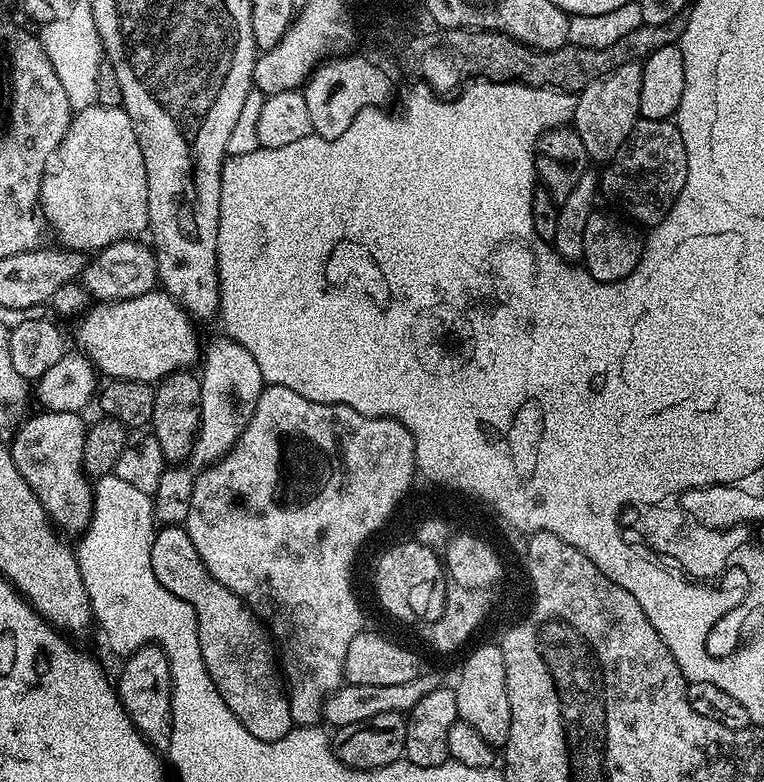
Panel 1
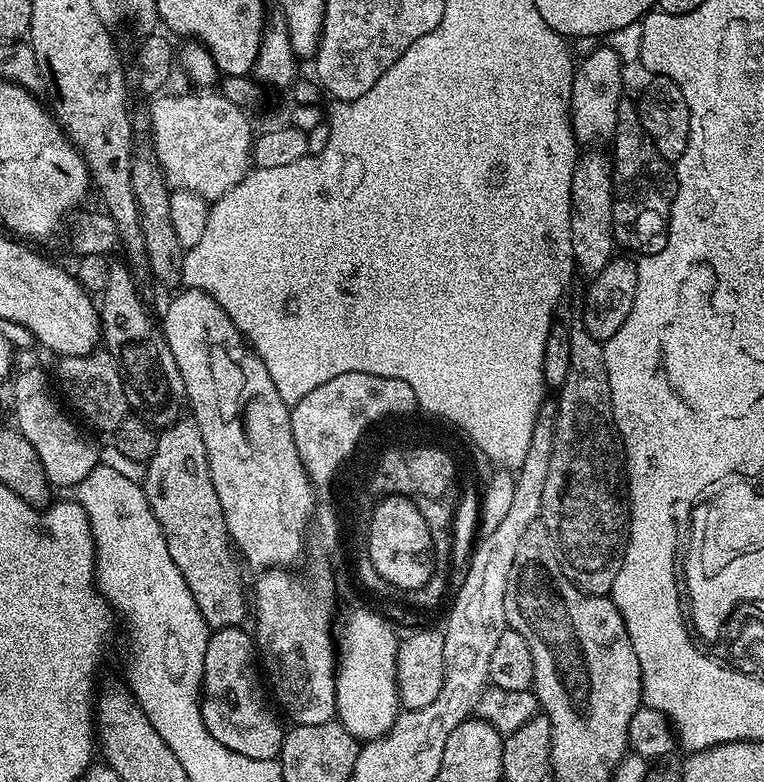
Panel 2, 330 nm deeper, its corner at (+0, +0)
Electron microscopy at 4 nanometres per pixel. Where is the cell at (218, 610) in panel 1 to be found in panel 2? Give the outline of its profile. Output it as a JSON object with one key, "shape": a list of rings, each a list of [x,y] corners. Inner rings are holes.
{"shape":[[[243,627],[218,628],[208,637],[200,697],[202,722],[206,722],[206,730],[210,730],[222,746],[234,750],[234,754],[255,760],[274,760],[279,757],[286,728],[276,721],[264,701],[266,688],[258,671],[258,649],[253,633],[244,631]]]}

